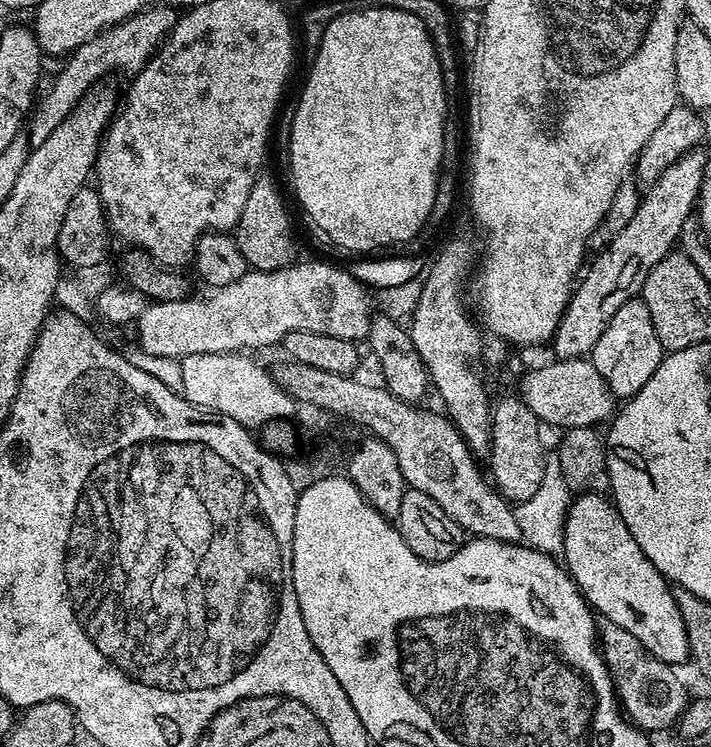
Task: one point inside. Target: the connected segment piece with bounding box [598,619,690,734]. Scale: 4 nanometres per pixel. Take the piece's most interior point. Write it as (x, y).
(649, 691)

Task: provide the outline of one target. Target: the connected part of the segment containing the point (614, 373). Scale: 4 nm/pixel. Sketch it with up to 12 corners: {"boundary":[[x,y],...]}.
{"boundary":[[643,298],[610,318],[590,359],[613,397],[650,382],[665,355]]}

